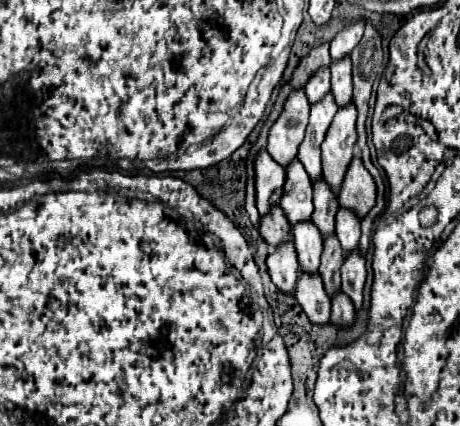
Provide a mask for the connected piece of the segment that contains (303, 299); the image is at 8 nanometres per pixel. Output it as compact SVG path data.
M302 274L298 278L294 296L312 324L330 324L330 296L326 294L318 274Z

